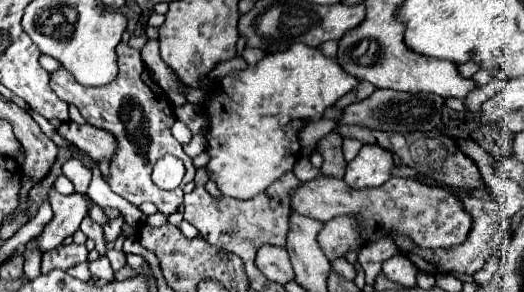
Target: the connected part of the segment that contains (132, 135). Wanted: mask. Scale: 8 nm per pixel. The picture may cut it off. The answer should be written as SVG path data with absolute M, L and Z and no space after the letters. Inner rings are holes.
M120 43L118 45L118 65L120 65L118 77L106 87L84 87L76 83L76 79L66 69L58 69L50 73L52 91L56 91L56 95L64 99L68 105L76 105L78 111L84 115L84 119L90 125L108 129L112 135L116 135L117 149L110 161L112 191L124 197L126 201L130 201L132 205L142 205L146 201L152 201L160 213L170 215L182 205L182 199L184 199L182 187L194 181L196 167L192 159L182 151L182 145L170 133L174 119L176 119L174 111L168 103L164 89L152 79L150 69L144 65L140 51L132 49L128 43ZM164 155L174 155L182 159L186 165L186 175L180 187L172 191L158 189L152 181L152 167Z

